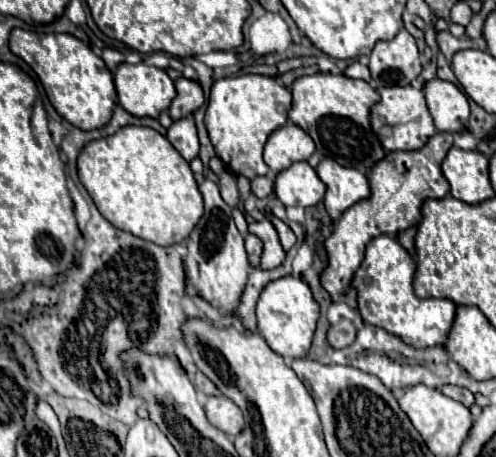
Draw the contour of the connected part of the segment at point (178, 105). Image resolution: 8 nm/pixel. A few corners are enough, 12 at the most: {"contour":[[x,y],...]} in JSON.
{"contour":[[179,77],[169,107],[173,121],[191,115],[205,101],[197,81]]}

